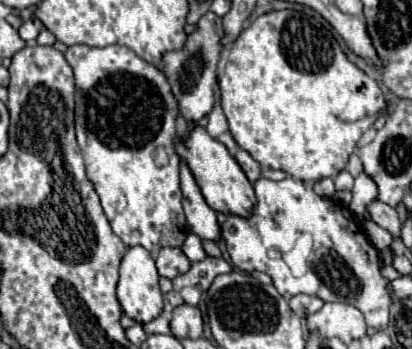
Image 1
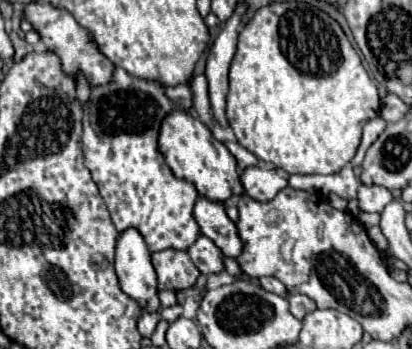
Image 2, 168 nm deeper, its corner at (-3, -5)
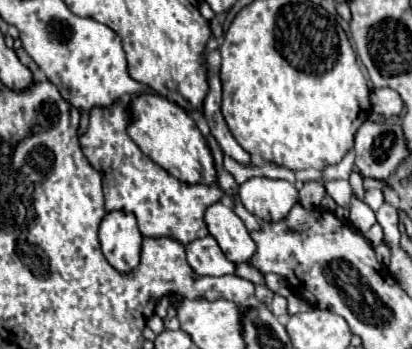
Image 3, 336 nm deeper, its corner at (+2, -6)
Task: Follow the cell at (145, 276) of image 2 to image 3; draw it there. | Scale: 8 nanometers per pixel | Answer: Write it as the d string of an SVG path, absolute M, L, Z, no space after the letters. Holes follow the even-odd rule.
M112 211L100 223L100 243L106 261L120 273L132 273L140 263L142 235L134 215Z

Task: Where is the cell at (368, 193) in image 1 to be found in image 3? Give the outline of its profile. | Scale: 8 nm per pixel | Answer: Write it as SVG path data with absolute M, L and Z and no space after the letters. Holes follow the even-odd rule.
M368 189L368 191L366 191L364 201L366 201L366 205L368 205L370 209L378 211L378 207L384 203L384 195L382 195L382 191L380 191L380 189Z

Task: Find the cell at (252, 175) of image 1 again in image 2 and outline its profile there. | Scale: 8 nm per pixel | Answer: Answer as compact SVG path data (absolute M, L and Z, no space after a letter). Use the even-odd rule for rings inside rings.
M253 166L241 172L241 184L249 198L255 198L257 202L269 202L279 190L287 188L289 182L277 170Z

